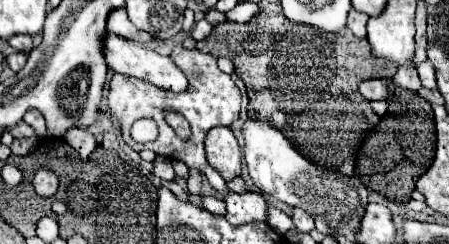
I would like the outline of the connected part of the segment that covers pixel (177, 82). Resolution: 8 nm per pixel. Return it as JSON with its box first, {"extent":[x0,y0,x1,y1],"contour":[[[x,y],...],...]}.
{"extent":[105,34,187,92],"contour":[[[107,34],[105,58],[107,58],[107,66],[113,72],[119,72],[119,74],[125,74],[125,76],[133,76],[133,78],[151,82],[151,84],[155,84],[155,86],[159,86],[163,90],[171,90],[171,92],[185,92],[187,90],[187,78],[179,70],[179,66],[169,56],[161,56],[155,50],[145,48],[143,44],[119,38],[115,34]]]}

